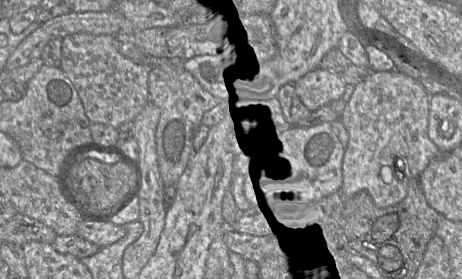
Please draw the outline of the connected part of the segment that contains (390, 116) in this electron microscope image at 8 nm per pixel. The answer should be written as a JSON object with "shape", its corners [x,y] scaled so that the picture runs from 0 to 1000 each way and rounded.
{"shape":[[[818,254],[768,319],[736,419],[753,509],[740,570],[734,703],[792,688],[816,746],[870,720],[887,638],[905,638],[924,591],[952,556],[926,487],[933,341],[892,276],[857,254]]]}

